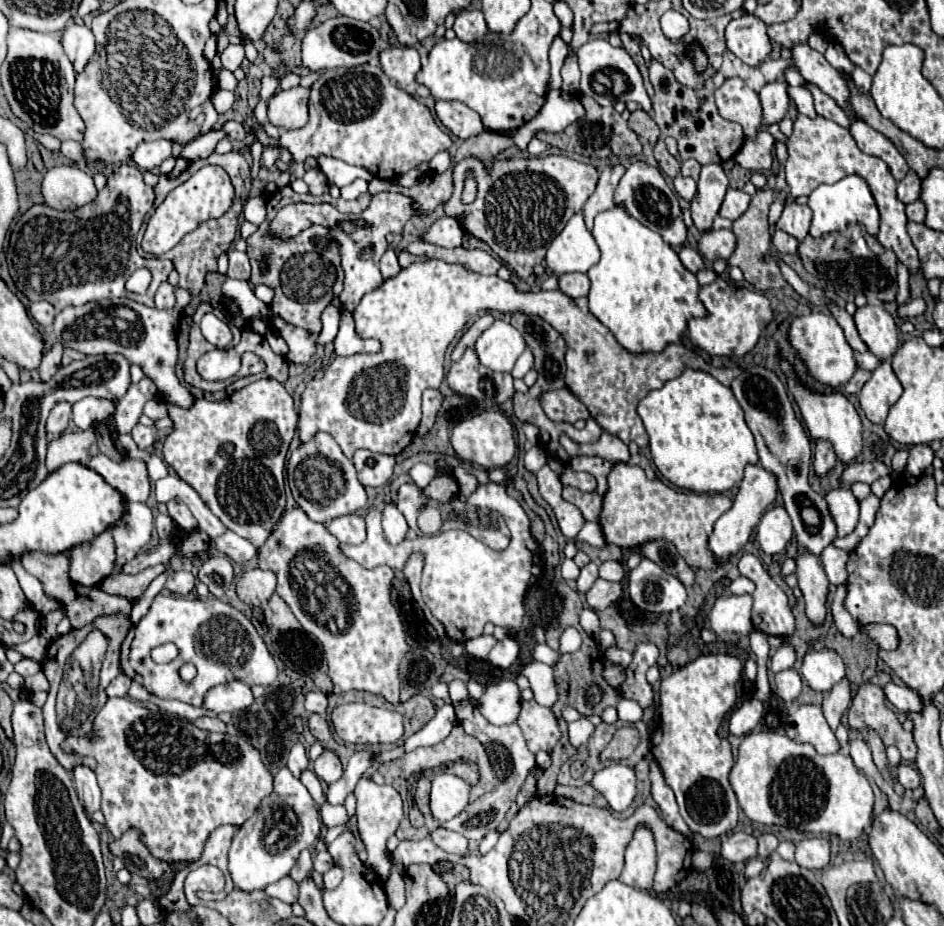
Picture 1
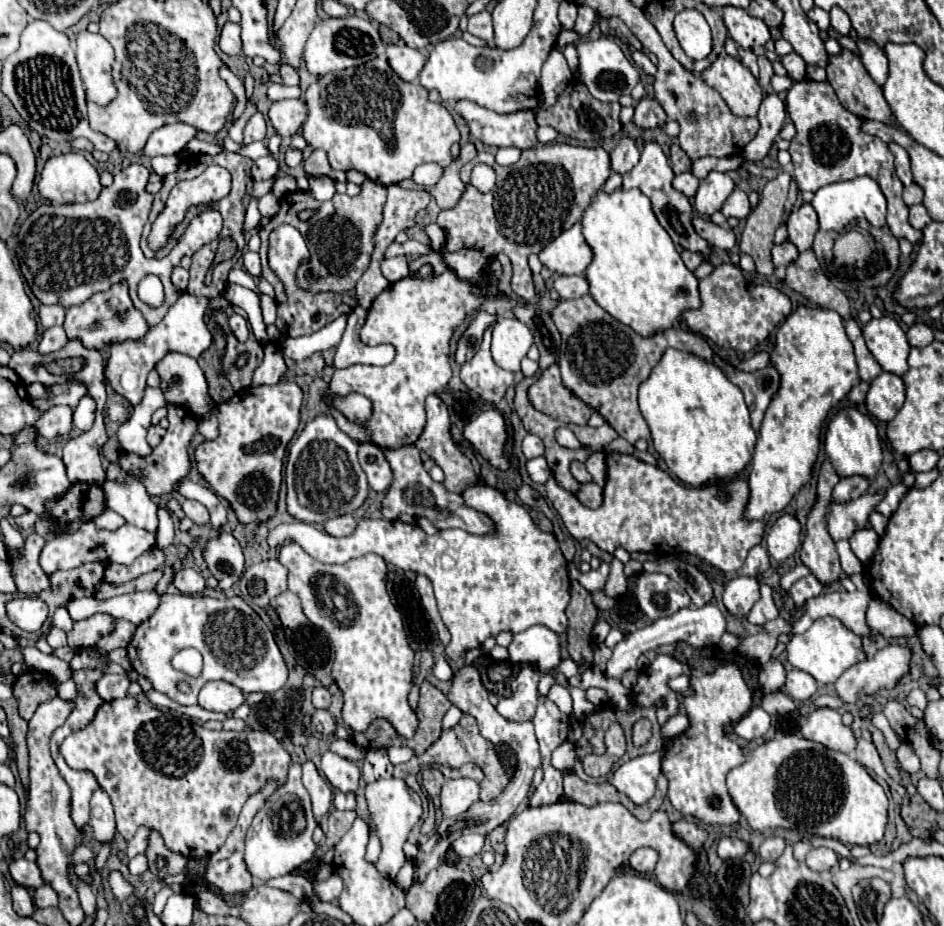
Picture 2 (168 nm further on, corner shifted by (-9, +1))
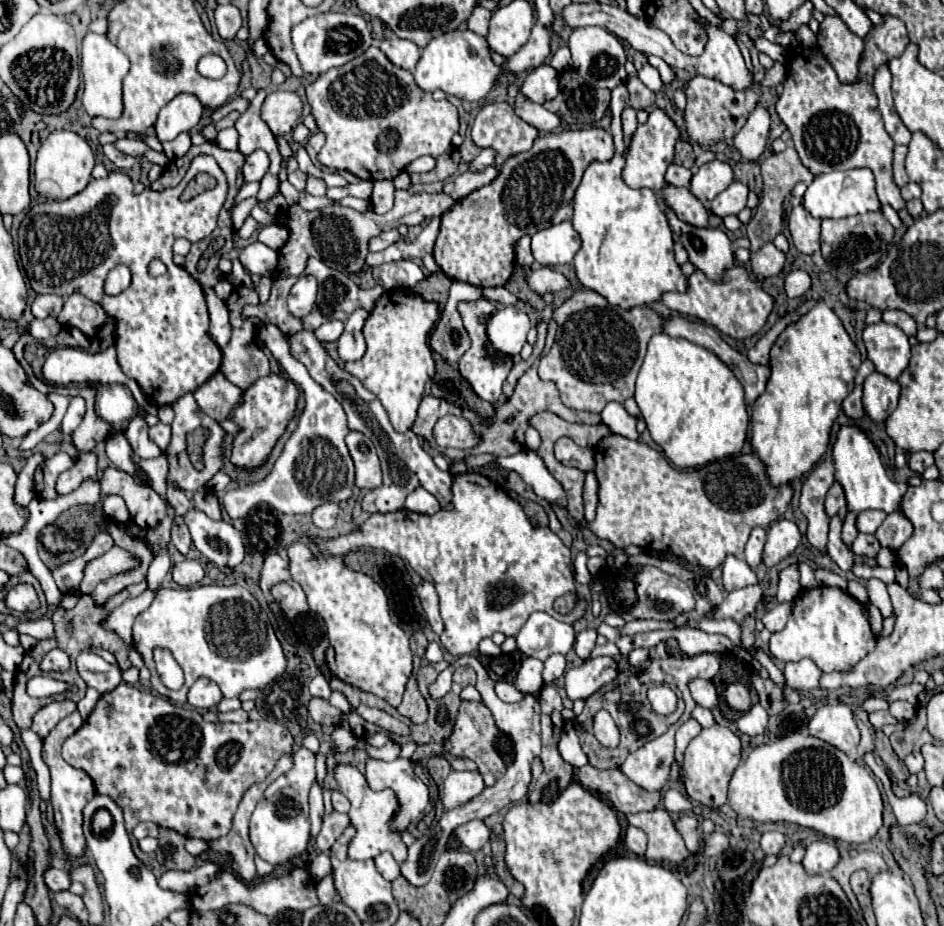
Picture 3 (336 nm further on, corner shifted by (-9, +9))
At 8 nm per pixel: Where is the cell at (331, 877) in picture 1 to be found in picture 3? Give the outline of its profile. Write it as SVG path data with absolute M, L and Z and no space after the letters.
M326 876L324 880L320 880L316 884L316 892L318 892L320 904L330 904L336 898L336 888L334 888L334 882L332 882L332 876Z

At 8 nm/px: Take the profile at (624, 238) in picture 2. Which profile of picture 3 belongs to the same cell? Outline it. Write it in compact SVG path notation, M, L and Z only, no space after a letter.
M620 84L612 90L610 102L610 132L614 136L616 154L612 160L592 162L584 170L582 182L574 194L572 226L582 240L580 250L574 256L578 282L584 288L602 294L614 306L634 308L660 300L666 290L684 292L686 278L674 260L672 230L656 194L648 188L634 190L622 182L626 142L620 126L620 114L626 104L628 90L624 84Z

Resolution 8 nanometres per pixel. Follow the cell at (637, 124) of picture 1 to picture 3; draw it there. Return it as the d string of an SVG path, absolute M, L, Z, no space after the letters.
M628 76L626 80L626 88L630 92L630 104L638 110L638 108L648 108L654 104L656 94L652 90L648 90L638 76Z

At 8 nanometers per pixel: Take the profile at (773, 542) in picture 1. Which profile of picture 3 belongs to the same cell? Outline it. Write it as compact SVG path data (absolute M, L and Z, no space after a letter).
M776 520L770 528L768 528L768 538L766 538L766 546L762 552L762 562L764 566L776 566L778 562L782 562L786 556L790 556L796 546L800 544L802 536L800 530L794 522L790 520Z

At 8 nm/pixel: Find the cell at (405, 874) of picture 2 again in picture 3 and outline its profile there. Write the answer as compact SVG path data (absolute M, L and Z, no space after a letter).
M338 764L336 766L336 780L338 780L338 790L350 800L348 818L350 818L350 824L356 828L356 834L348 844L348 858L368 860L368 858L376 858L380 852L388 850L388 852L392 852L394 860L398 864L402 864L408 856L406 844L402 842L400 832L390 828L390 820L394 818L396 810L400 808L400 804L396 802L396 794L392 794L392 790L382 790L382 794L374 792L368 786L364 774L350 764Z

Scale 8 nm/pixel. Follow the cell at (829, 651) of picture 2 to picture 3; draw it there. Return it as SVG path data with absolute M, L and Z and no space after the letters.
M838 586L802 588L792 602L792 614L780 632L770 636L770 654L784 662L812 658L822 672L848 672L876 646L866 608Z

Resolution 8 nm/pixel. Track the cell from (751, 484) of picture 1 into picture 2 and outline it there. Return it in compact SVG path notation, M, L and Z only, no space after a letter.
M800 306L792 312L776 334L770 362L780 372L780 390L768 406L758 432L744 520L766 520L788 506L792 496L810 478L818 456L820 428L830 408L860 382L854 348L846 336L842 316L826 308Z

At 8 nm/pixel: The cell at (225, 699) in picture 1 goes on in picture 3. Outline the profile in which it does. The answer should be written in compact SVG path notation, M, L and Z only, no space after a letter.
M200 678L190 686L188 692L188 704L194 708L212 708L222 700L222 692L220 688L208 680L208 678Z

